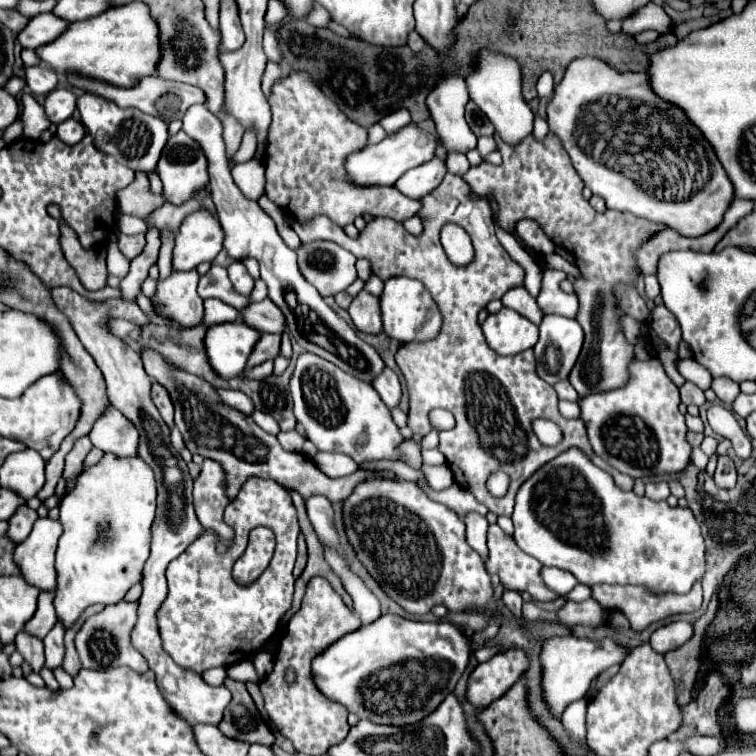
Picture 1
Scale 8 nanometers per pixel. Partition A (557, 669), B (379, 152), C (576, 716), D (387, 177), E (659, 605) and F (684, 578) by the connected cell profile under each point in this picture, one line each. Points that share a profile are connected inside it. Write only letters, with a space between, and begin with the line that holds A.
A
B D
C
E
F

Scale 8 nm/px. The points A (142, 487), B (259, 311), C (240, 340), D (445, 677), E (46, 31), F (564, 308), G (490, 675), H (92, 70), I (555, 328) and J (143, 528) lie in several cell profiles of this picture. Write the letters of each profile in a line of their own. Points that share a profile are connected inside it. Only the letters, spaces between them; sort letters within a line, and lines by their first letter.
A J
B
C
D
E
F
G
H
I

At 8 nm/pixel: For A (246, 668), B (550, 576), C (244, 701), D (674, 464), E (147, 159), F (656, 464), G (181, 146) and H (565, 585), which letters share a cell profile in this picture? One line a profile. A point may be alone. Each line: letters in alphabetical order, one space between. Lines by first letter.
A
B H
C
D F
E
G

